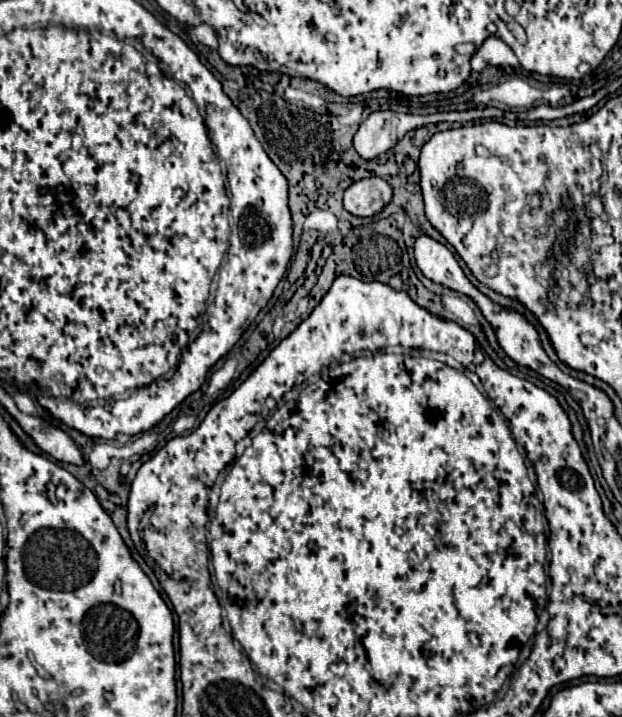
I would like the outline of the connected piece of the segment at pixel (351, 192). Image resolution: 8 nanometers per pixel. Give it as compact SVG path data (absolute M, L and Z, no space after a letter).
M367 178L353 182L343 196L347 212L359 218L371 218L379 214L391 200L391 186L381 178Z

